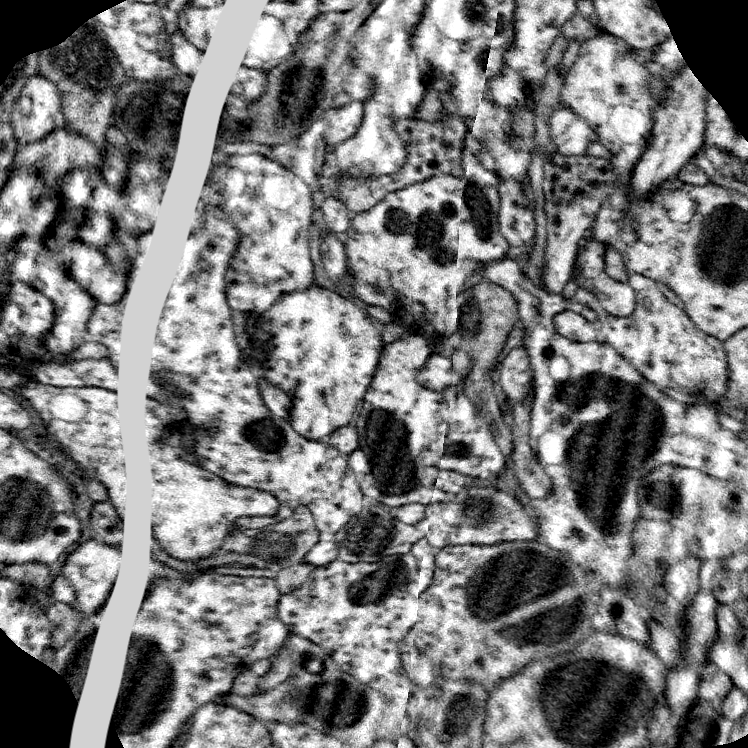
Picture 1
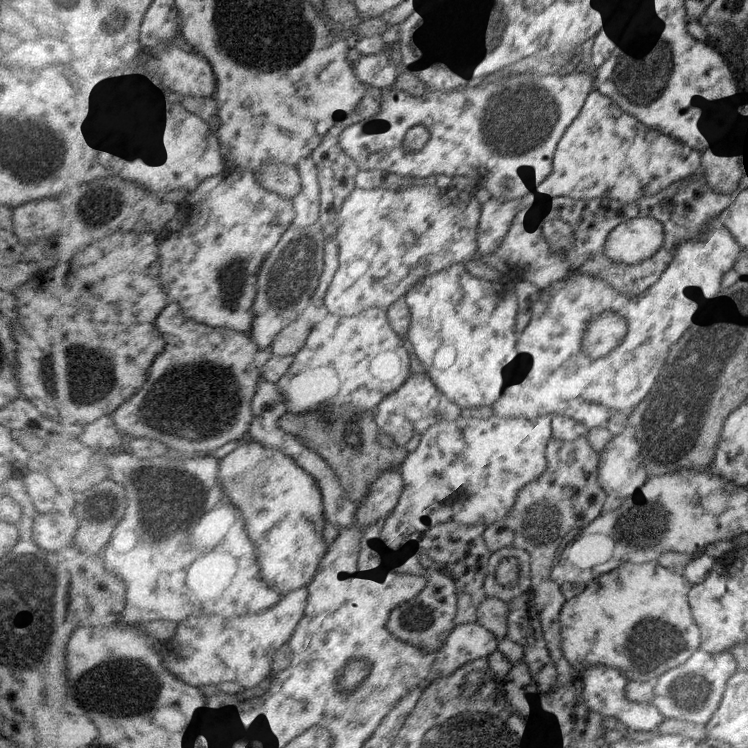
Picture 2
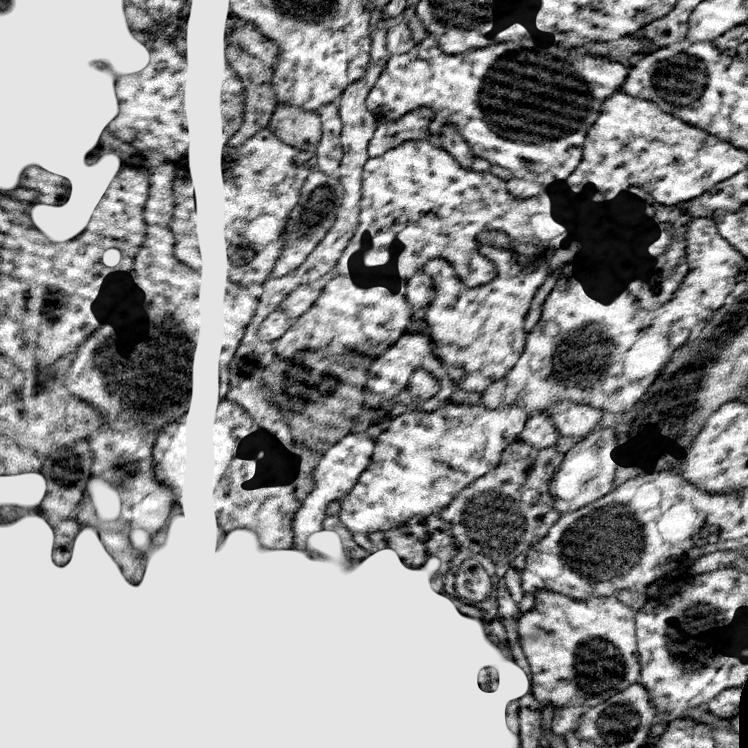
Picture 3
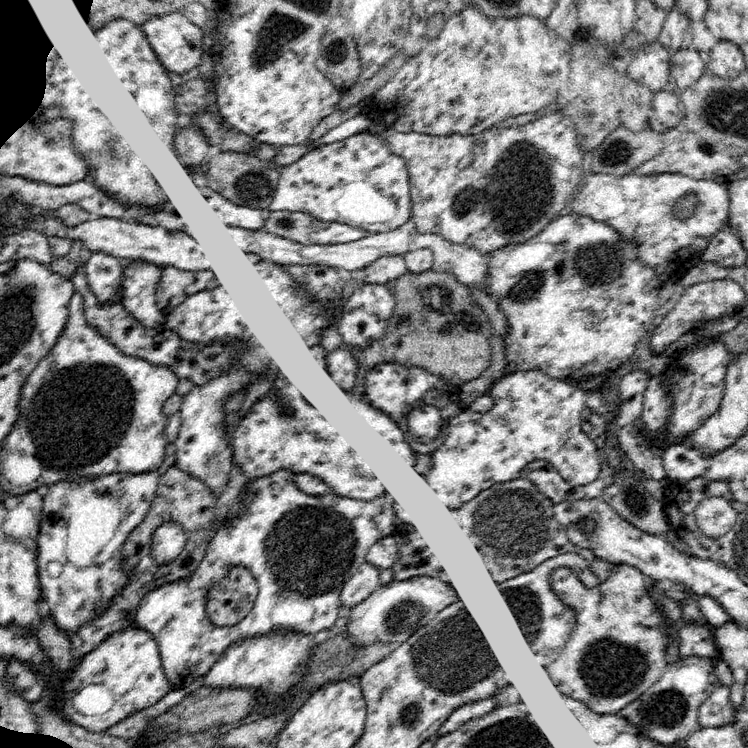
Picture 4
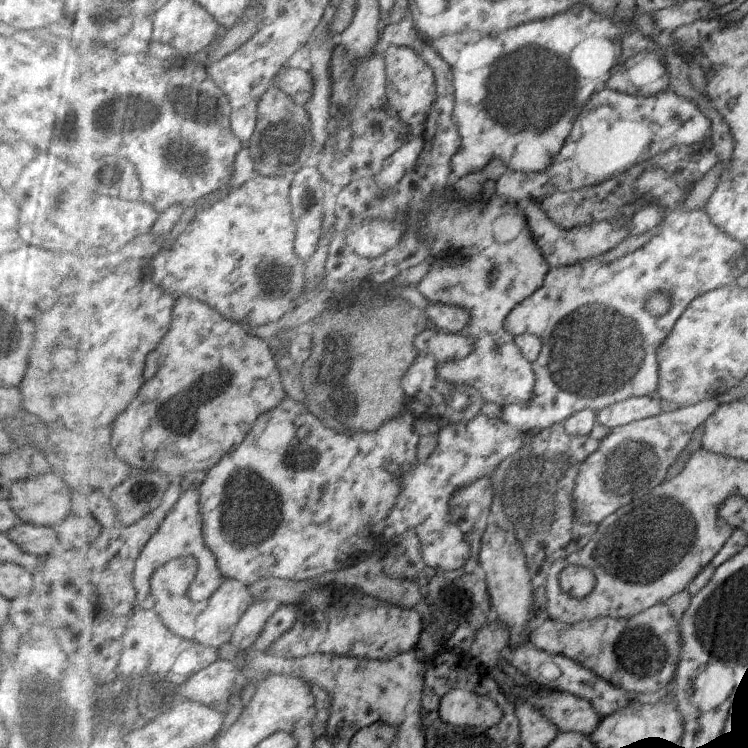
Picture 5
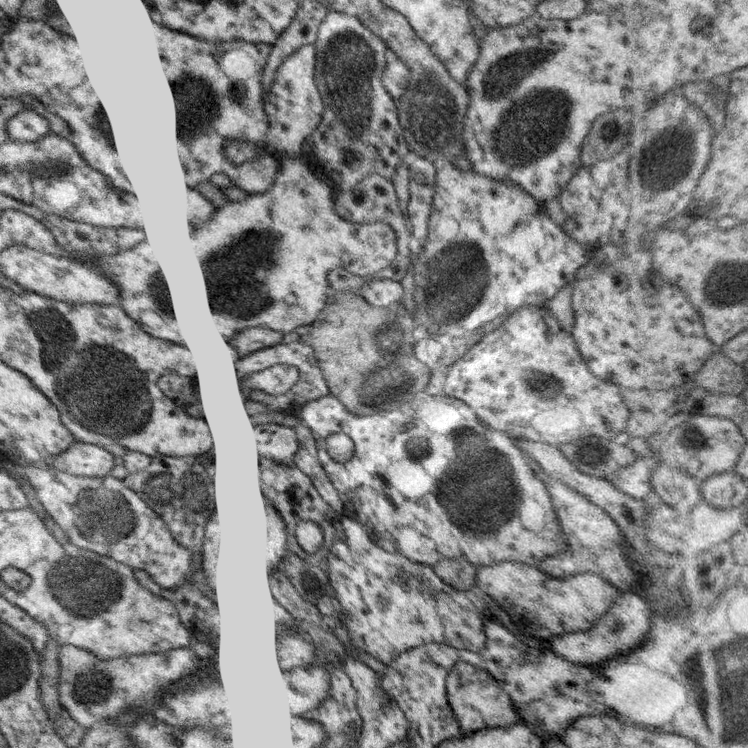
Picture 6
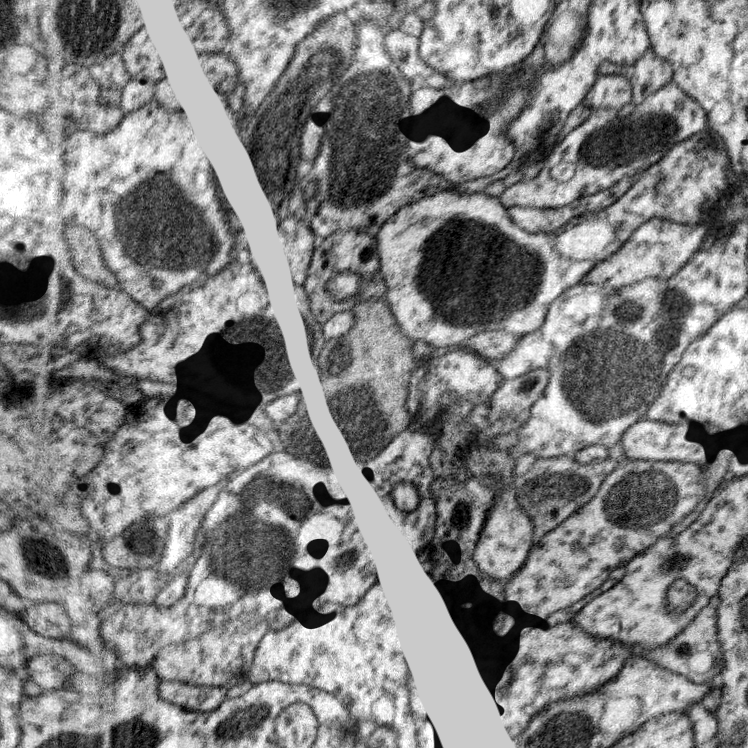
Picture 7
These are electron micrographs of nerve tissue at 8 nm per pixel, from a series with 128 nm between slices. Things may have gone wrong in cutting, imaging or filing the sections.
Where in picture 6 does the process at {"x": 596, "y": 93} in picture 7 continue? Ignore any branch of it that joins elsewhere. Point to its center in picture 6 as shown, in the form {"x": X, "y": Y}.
{"x": 26, "y": 127}

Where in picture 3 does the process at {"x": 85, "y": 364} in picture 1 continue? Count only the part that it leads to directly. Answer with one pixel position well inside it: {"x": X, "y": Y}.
{"x": 641, "y": 146}

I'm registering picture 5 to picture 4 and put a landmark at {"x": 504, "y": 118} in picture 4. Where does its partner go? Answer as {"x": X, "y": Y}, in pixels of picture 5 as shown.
{"x": 133, "y": 381}

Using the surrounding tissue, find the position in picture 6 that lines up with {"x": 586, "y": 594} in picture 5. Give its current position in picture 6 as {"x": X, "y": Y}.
{"x": 146, "y": 621}

